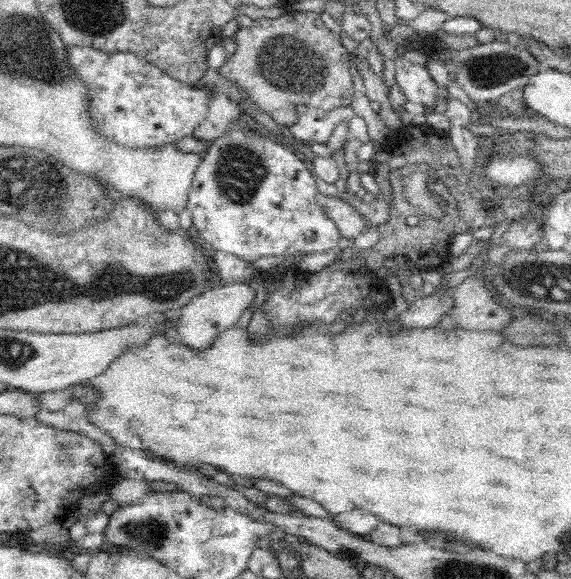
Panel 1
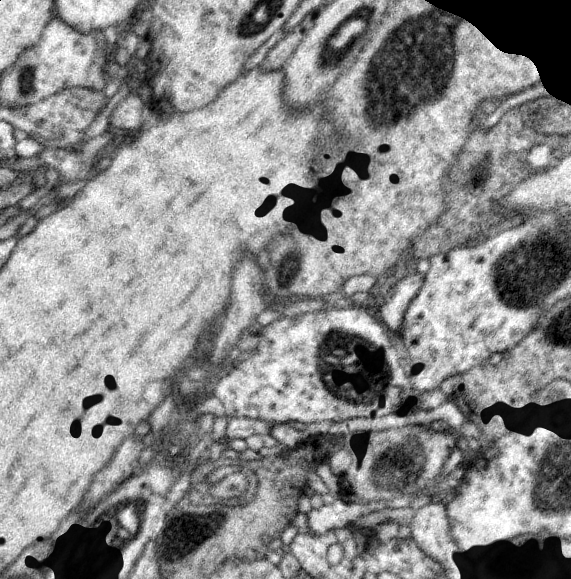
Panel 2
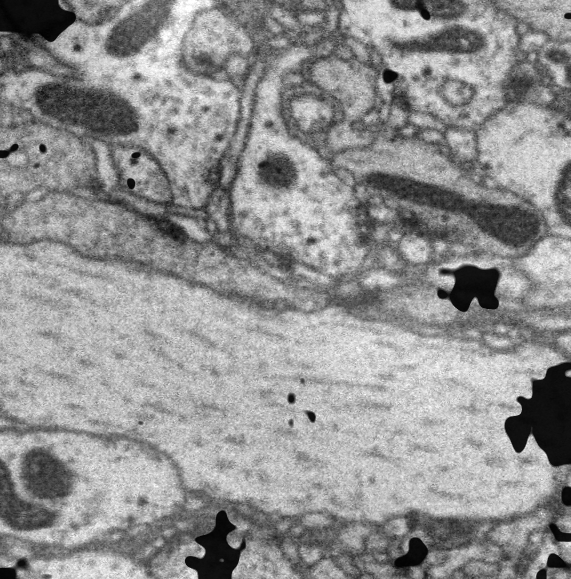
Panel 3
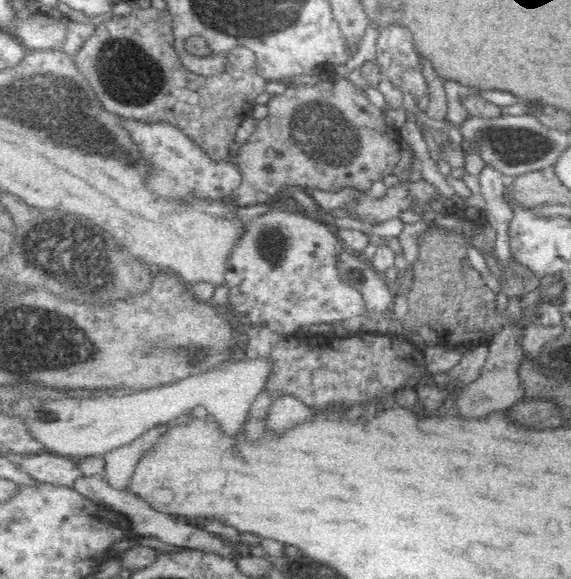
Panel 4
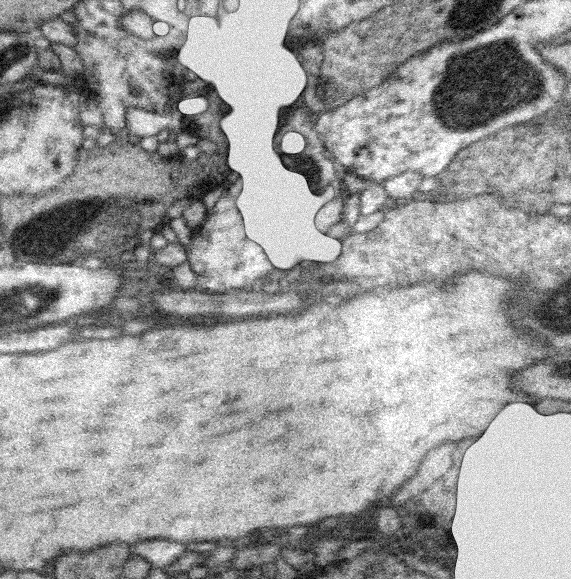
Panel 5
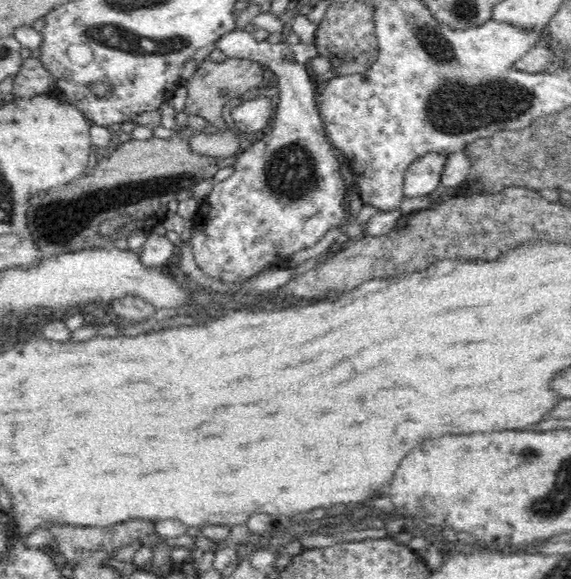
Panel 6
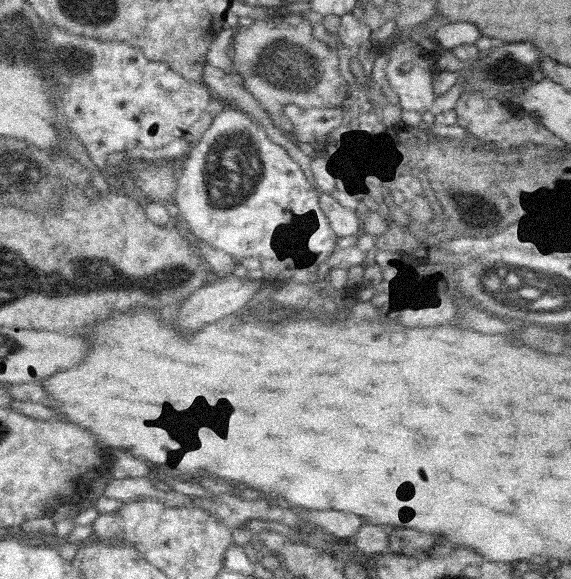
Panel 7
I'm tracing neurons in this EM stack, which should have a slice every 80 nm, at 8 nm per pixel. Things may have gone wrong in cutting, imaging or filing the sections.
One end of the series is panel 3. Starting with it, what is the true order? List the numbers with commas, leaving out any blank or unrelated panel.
3, 6, 5, 2, 7, 1, 4

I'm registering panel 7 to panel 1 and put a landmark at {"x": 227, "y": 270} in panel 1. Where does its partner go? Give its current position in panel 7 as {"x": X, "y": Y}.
{"x": 216, "y": 270}

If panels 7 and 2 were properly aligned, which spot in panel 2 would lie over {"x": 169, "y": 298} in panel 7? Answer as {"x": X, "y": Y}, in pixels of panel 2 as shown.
{"x": 274, "y": 243}

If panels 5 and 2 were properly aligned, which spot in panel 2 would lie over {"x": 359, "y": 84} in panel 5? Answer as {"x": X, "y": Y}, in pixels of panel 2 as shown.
{"x": 480, "y": 378}

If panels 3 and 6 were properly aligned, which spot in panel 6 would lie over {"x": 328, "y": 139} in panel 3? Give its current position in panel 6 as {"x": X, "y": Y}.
{"x": 236, "y": 138}

